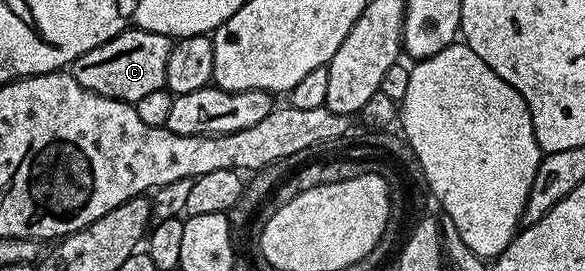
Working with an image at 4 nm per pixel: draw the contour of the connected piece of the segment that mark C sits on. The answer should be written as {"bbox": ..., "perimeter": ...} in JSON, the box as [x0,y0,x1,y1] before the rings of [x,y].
{"bbox":[72,29,171,104],"perimeter":[[[131,29],[81,55],[72,65],[72,74],[81,87],[92,93],[136,104],[148,93],[165,88],[171,46],[169,35]]]}

